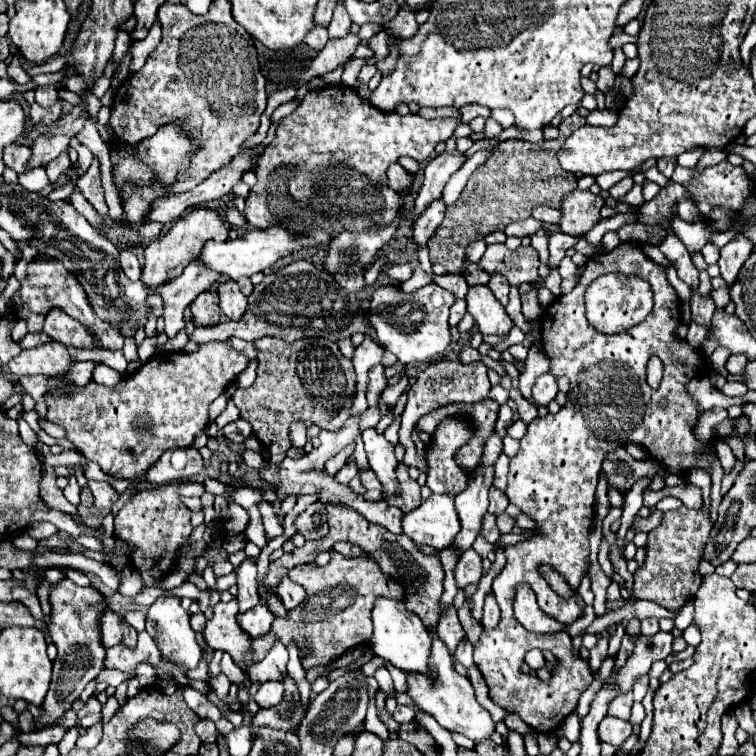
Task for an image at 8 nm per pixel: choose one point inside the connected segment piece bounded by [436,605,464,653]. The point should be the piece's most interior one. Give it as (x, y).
(449, 629)

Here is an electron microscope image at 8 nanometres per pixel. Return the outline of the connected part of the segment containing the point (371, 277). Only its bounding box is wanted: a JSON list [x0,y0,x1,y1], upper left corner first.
[364,257,386,285]

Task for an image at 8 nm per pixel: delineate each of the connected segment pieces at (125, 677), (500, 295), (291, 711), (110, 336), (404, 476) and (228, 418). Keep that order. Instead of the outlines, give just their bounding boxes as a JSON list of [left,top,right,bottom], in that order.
[[94,668,136,687],[488,275,510,307],[254,695,306,733],[10,255,124,349],[388,465,420,513],[216,400,240,427]]

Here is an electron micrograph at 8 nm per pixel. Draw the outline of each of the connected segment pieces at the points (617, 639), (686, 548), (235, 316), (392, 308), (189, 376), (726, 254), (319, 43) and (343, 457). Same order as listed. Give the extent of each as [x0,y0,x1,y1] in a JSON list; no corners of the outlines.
[[607,623,626,656],[634,507,712,609],[218,281,246,321],[374,283,456,363],[48,341,250,481],[718,235,752,285],[304,27,328,51],[326,443,354,475]]

